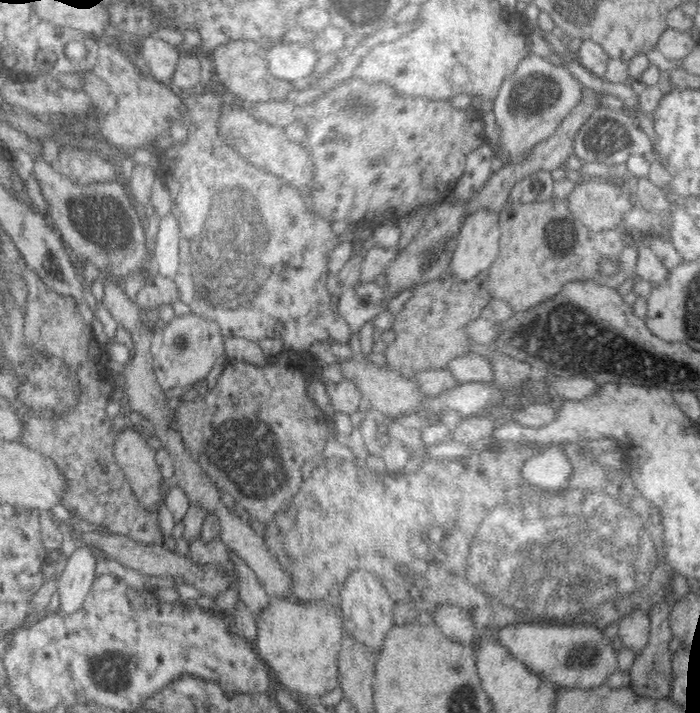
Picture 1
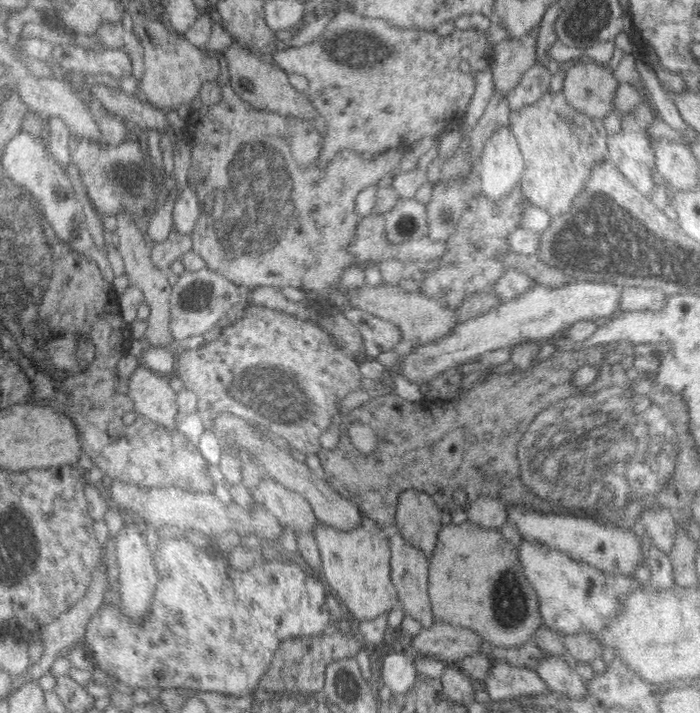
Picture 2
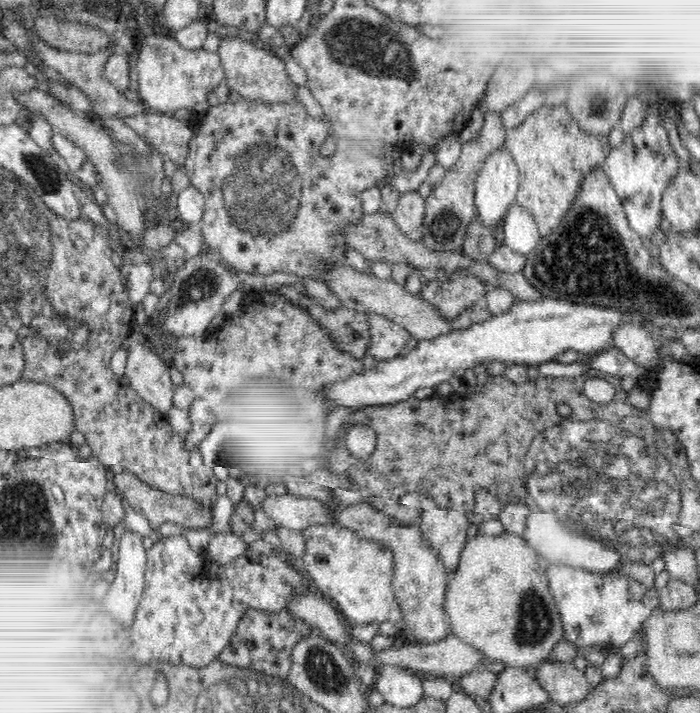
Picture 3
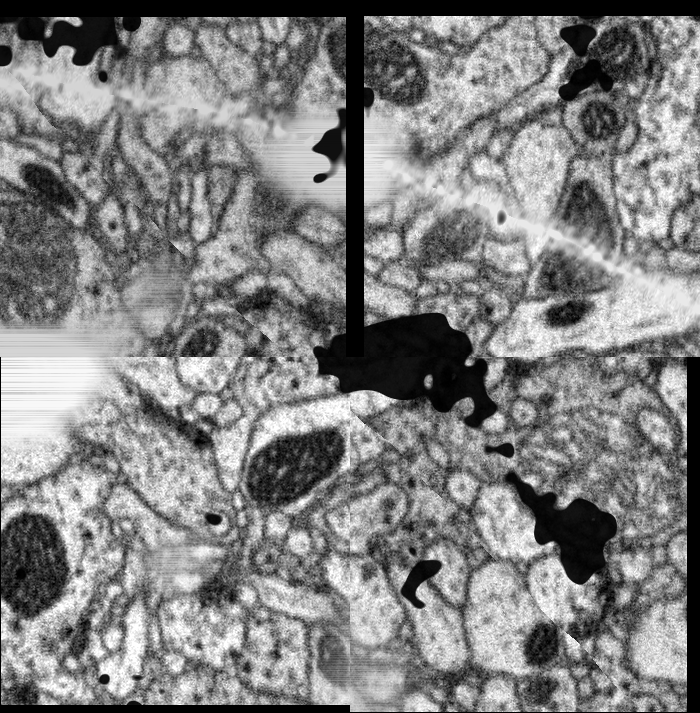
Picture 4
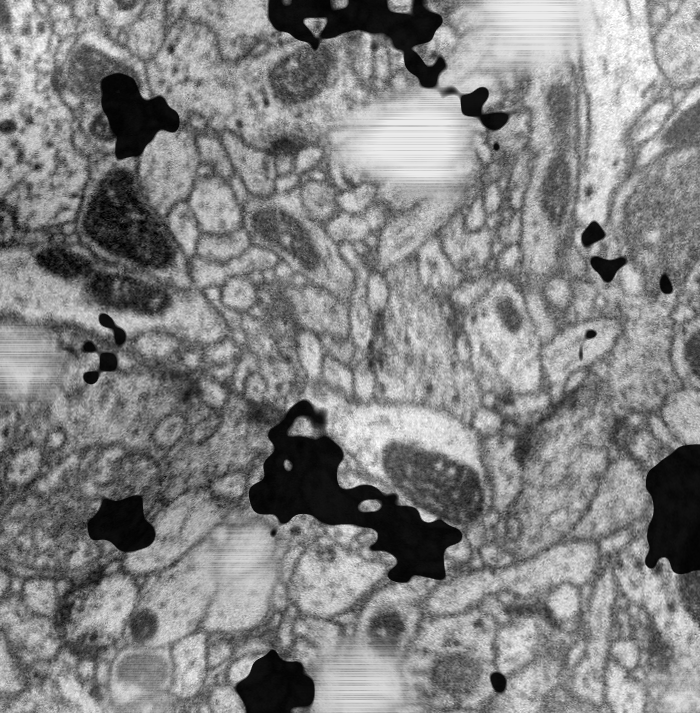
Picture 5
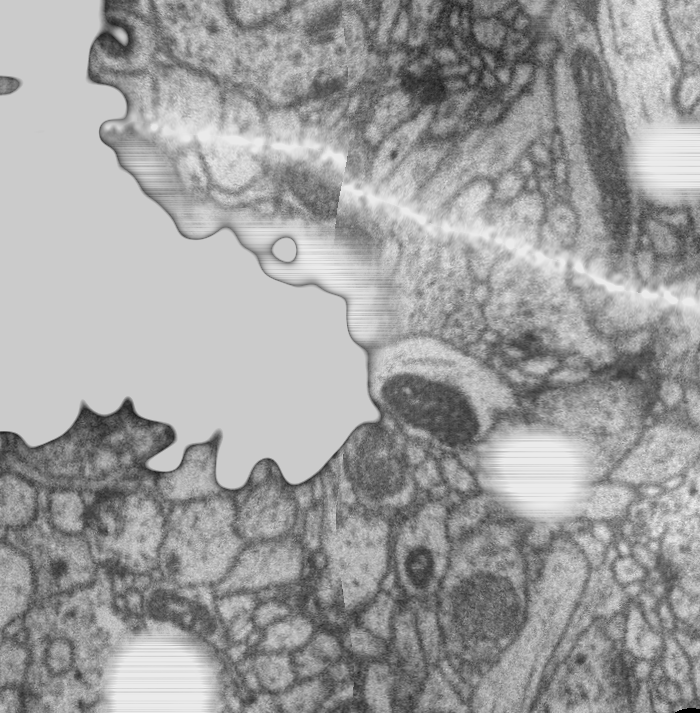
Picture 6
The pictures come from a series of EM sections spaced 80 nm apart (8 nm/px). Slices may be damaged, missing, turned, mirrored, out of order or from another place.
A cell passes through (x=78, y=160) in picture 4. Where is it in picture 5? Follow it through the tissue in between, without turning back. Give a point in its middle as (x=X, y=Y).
(x=649, y=123)

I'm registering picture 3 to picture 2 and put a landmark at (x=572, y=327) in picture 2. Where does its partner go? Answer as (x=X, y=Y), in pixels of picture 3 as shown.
(x=560, y=351)

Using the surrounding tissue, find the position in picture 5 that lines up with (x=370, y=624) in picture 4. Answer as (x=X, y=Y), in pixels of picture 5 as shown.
(x=324, y=593)

